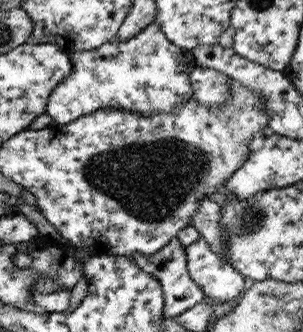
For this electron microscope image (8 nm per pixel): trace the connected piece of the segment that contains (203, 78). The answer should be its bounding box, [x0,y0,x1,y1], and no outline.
[190,66,234,107]

